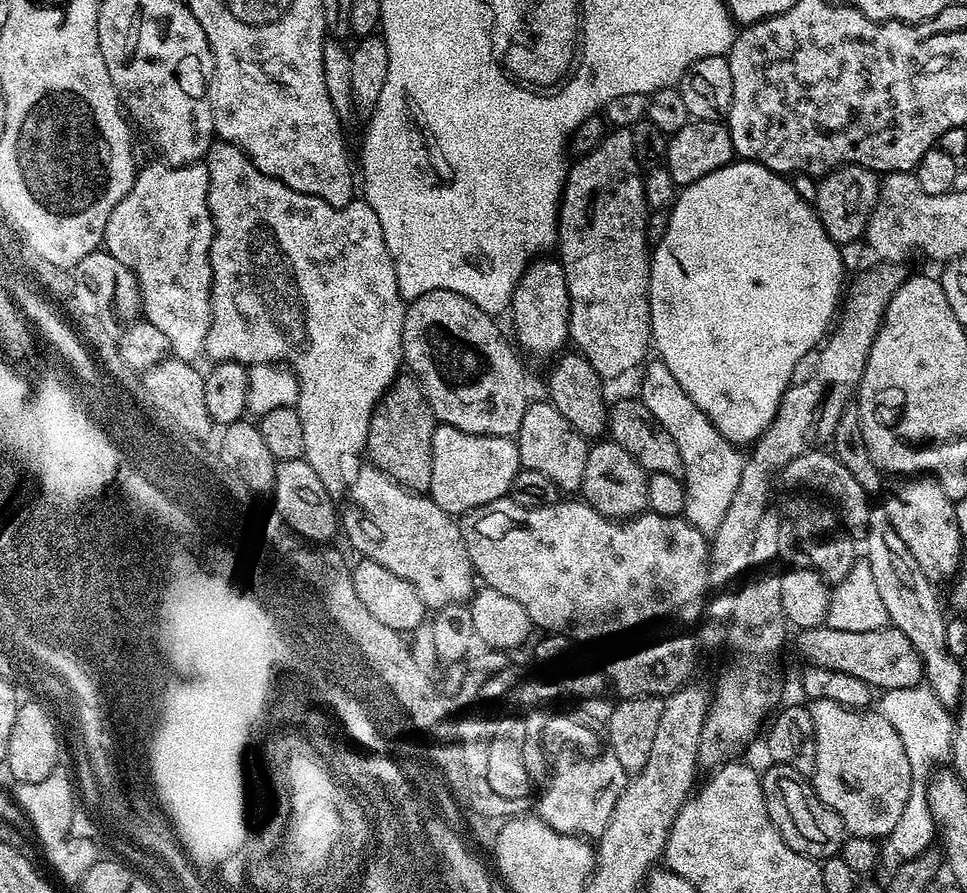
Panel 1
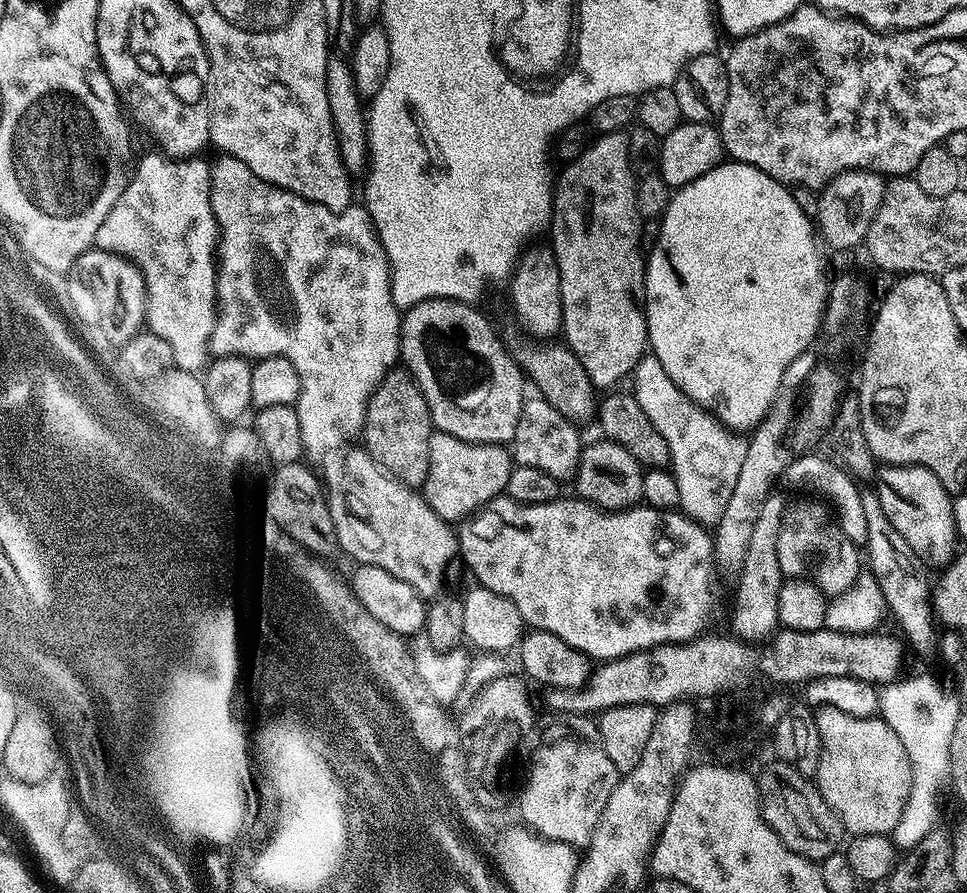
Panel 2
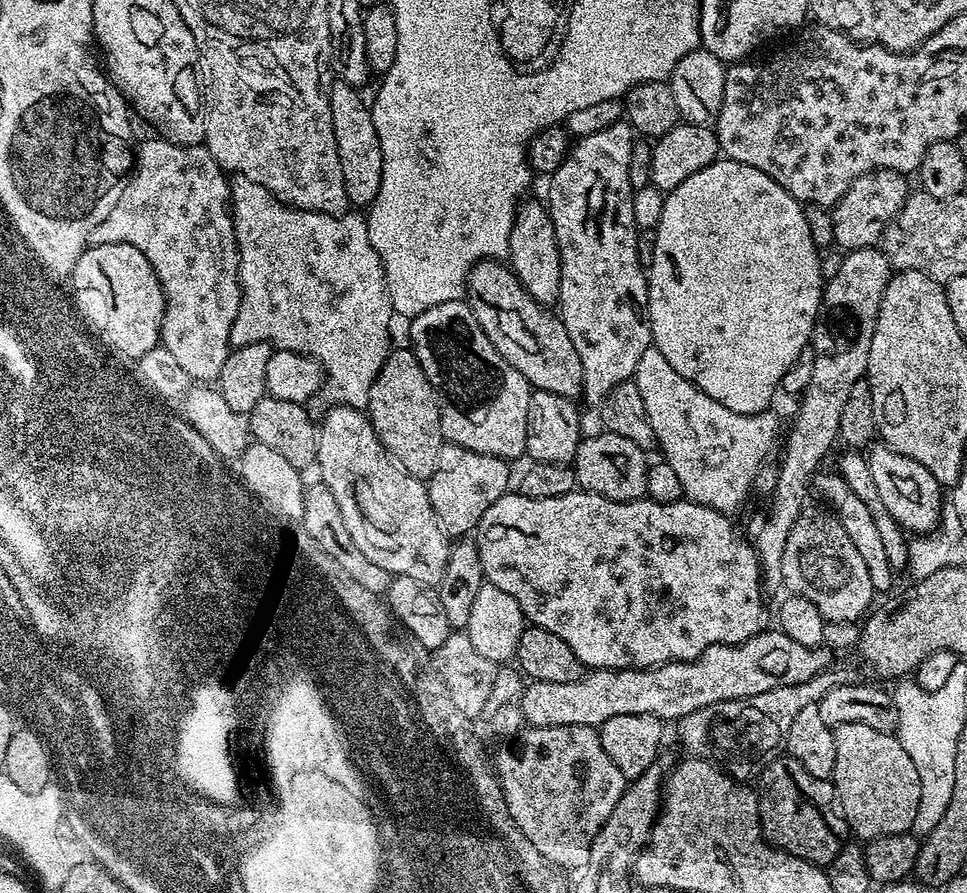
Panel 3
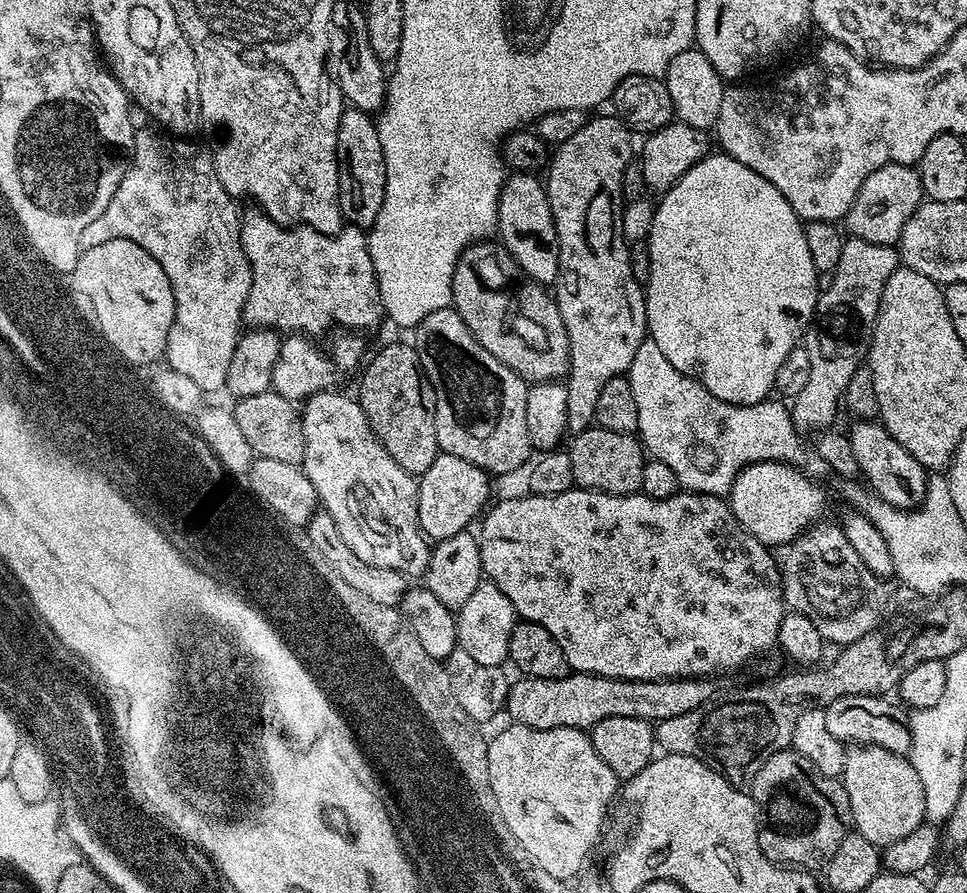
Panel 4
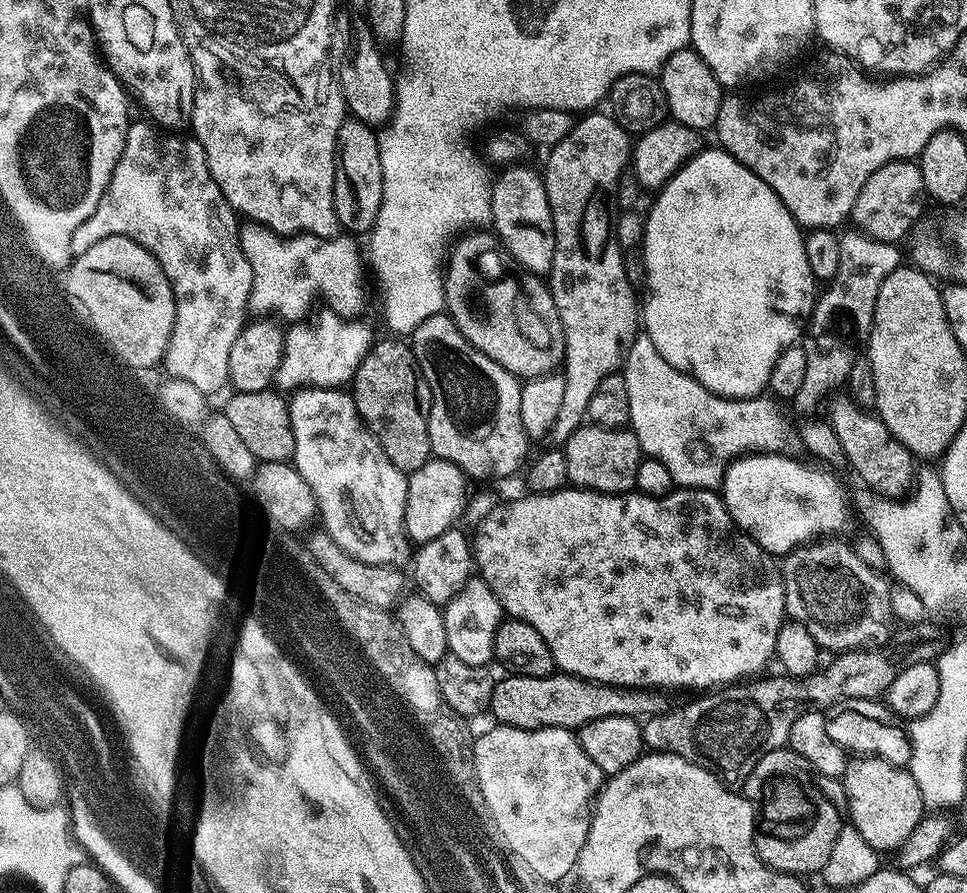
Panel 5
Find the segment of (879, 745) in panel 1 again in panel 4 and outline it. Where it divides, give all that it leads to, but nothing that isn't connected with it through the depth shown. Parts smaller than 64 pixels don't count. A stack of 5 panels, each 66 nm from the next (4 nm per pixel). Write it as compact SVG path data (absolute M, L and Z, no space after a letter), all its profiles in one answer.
M873 744L849 747L842 783L851 823L852 820L856 823L853 824L855 831L877 846L898 842L898 838L906 838L910 830L925 823L926 794L922 794L922 778L918 778L918 770L914 770L911 759Z

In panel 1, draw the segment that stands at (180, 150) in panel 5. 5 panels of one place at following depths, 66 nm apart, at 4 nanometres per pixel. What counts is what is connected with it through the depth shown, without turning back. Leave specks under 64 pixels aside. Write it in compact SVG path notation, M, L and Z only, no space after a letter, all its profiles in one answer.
M203 163L148 164L136 173L130 190L114 206L104 227L103 251L109 252L136 276L140 285L140 307L145 321L166 334L170 352L179 360L196 362L204 351L204 338L212 321L212 267L208 251L212 245L212 215L208 209L208 169Z

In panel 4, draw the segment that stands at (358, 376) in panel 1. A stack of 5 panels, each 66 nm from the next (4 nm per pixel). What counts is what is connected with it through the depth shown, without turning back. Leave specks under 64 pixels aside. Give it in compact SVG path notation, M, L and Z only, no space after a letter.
M251 210L252 212L244 212L242 223L240 226L240 245L248 259L248 265L252 271L252 285L250 286L250 294L244 303L244 314L242 317L245 325L251 326L253 329L267 328L275 330L280 334L313 334L312 332L320 332L328 323L333 320L336 324L341 324L344 328L376 328L382 321L382 305L380 302L380 287L376 281L376 271L374 270L374 262L368 253L368 238L361 229L351 226L341 228L338 234L327 236L313 228L305 228L303 226L285 226L283 224L275 224L274 221L266 215L265 212L259 210Z

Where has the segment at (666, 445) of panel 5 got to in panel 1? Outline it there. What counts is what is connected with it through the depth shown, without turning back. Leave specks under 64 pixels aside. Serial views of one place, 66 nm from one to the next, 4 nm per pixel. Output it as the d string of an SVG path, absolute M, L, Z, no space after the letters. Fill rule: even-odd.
M659 358L649 359L643 365L643 372L638 398L644 403L646 410L650 410L652 419L659 422L666 434L670 434L674 446L678 446L682 460L682 479L686 494L683 517L700 533L711 538L717 532L718 525L738 490L744 469L743 455L736 453L739 451L733 450L734 445L702 414L702 410L698 410L698 406L694 406L694 402L690 402L682 386L678 386L674 374L670 374L670 370ZM703 506L706 506L706 525Z

